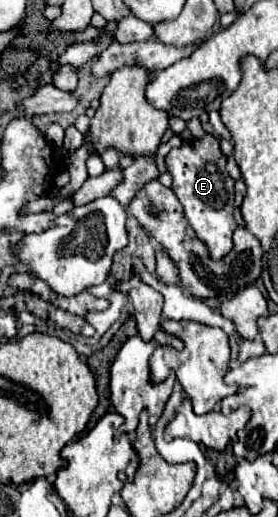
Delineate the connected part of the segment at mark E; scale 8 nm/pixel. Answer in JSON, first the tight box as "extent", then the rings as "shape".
{"extent":[165,134,237,260],"shape":[[[205,134],[201,140],[183,142],[179,148],[171,148],[165,156],[167,170],[173,174],[173,190],[183,204],[185,218],[195,230],[197,238],[207,244],[211,258],[219,260],[233,248],[233,230],[237,228],[233,218],[233,178],[225,168],[225,156],[219,150],[219,142],[213,134]]]}

